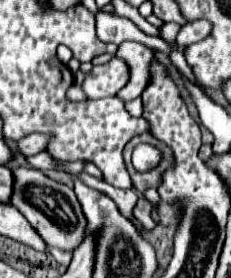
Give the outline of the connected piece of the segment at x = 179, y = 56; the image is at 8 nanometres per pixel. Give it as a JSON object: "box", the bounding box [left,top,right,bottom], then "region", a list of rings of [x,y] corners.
{"box":[170,50,194,82],"region":[[[172,50],[170,52],[170,60],[172,60],[172,64],[174,66],[178,66],[180,68],[180,72],[184,72],[186,74],[186,78],[192,82],[194,78],[192,78],[192,70],[190,70],[190,66],[186,66],[186,60],[184,60],[184,54],[180,52],[180,50]]]}

